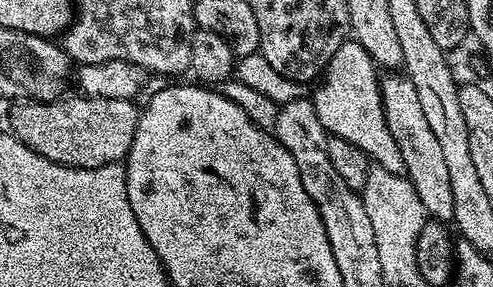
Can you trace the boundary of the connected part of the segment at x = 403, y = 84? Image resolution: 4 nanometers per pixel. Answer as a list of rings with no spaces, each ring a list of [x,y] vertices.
[[[387,75],[380,80],[379,90],[385,123],[389,123],[389,135],[393,135],[393,143],[401,147],[401,159],[405,159],[405,176],[417,191],[417,199],[421,199],[428,218],[450,222],[453,218],[453,186],[449,183],[449,170],[437,137],[425,119],[416,88],[405,75]]]

